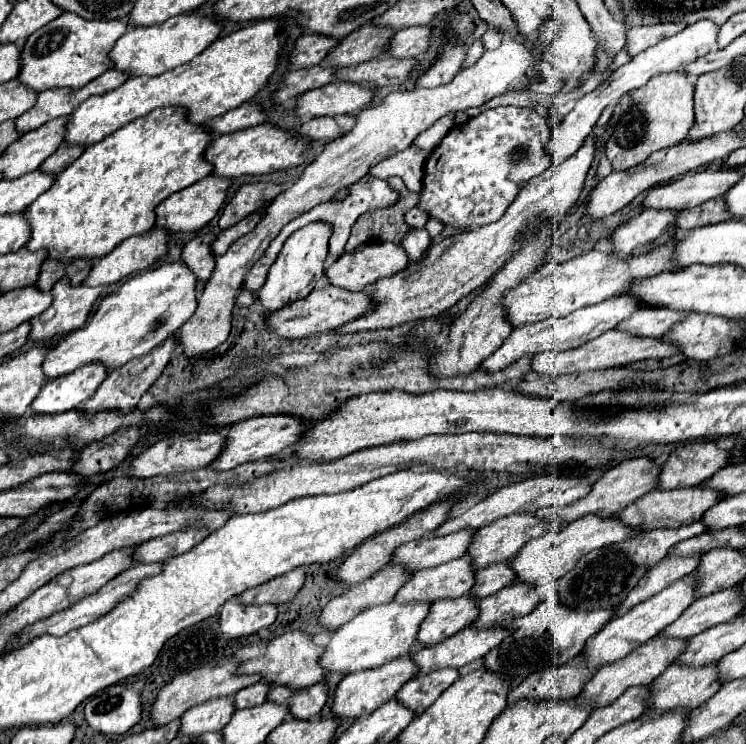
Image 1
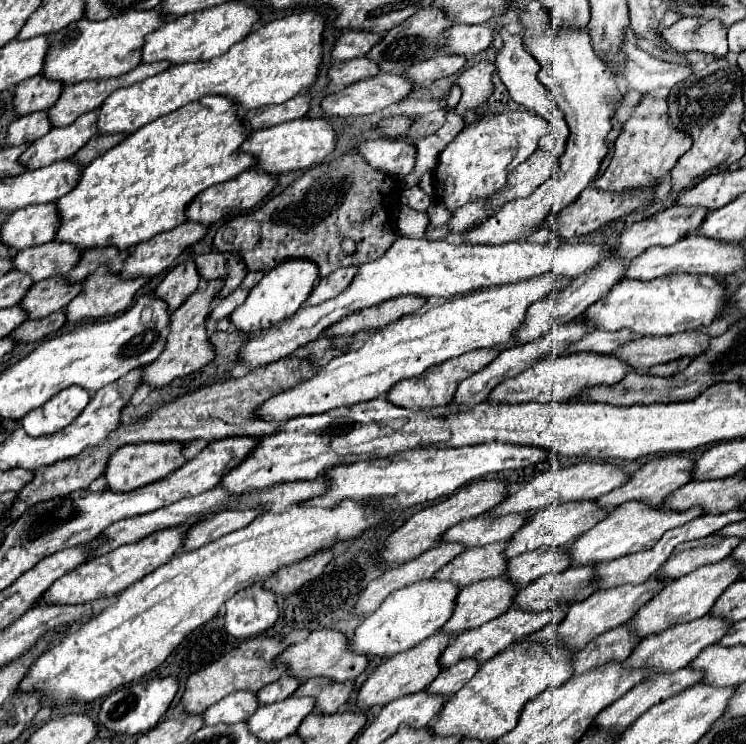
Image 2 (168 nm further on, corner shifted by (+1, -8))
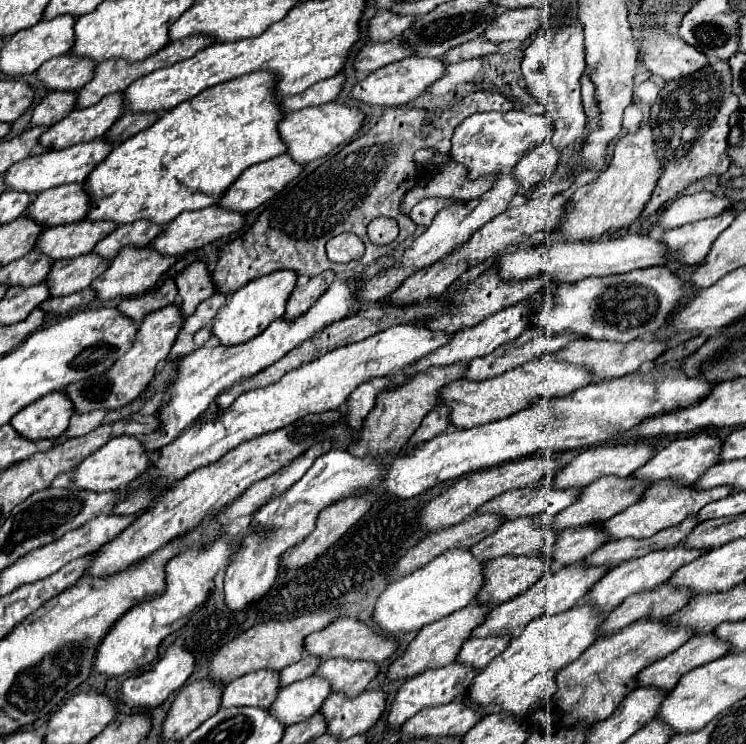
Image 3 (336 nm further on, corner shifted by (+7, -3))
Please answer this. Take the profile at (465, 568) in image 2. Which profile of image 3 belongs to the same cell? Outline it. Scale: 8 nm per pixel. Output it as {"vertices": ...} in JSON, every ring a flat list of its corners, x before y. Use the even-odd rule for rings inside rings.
{"vertices":[[533,516,517,518,501,524,499,530,471,546,471,554,481,562,499,556,531,556,541,542,553,542,553,538,557,538,557,534,537,534,537,530,533,530]]}

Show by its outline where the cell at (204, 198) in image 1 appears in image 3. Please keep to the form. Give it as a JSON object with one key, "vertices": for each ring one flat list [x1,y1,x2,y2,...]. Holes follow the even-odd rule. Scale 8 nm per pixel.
{"vertices":[[287,154,259,162,247,168,237,182,225,190,215,206,235,212,251,212,281,192,301,170,301,164,293,162]]}

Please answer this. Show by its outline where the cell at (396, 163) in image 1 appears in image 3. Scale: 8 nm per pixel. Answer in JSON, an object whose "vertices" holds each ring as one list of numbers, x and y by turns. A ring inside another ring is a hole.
{"vertices":[[423,198,413,210,411,210,411,220,419,226,429,226,435,218,435,214,447,206,447,200,443,198]]}

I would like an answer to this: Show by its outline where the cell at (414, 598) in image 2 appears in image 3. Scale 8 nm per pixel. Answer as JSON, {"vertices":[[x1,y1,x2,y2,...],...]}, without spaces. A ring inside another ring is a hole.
{"vertices":[[465,548,449,550,435,558,433,562,429,562,427,566,423,566,421,570,391,582,377,598,373,622,387,634,419,632,425,624,437,622,453,614,455,610,461,610,467,604,471,604,483,582,481,570,483,564,477,562,477,558,469,554,469,550]]}

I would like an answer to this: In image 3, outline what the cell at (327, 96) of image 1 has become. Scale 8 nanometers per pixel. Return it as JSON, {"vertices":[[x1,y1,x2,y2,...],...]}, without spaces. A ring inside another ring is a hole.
{"vertices":[[409,56,409,58,403,58,401,62,393,62,393,64,387,64,385,68,375,70,365,80,357,82,351,88,349,96,351,96,351,100,369,104,369,106,403,106,409,100,421,96,423,90,443,74,443,70,445,70,445,64,439,58]]}

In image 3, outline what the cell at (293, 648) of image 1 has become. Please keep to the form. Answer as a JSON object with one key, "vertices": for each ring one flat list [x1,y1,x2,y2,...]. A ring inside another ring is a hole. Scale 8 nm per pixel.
{"vertices":[[337,618,335,622,331,622,329,626,325,626,319,632,313,632,305,638,303,642,303,650,309,656,321,658,321,660,329,660,329,658,349,658,349,660,367,660,367,662,383,662,385,658,389,658,395,652,397,644,395,640,377,636,371,628,367,628,365,624,361,624,355,618]]}

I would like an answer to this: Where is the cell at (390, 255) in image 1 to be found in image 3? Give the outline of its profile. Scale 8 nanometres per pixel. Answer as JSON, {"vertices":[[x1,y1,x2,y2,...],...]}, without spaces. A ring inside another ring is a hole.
{"vertices":[[325,270,325,272,317,274,317,276,313,276,307,284,297,286,293,290,293,294,289,296,285,318,297,318,297,314,303,314,305,310,309,310,309,306,329,288,333,278,335,278,335,272]]}

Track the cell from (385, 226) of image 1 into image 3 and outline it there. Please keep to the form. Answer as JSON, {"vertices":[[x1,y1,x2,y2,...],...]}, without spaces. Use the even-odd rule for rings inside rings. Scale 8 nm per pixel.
{"vertices":[[344,232,327,242,326,252,332,262,349,263,360,259,364,255,365,246,358,236]]}

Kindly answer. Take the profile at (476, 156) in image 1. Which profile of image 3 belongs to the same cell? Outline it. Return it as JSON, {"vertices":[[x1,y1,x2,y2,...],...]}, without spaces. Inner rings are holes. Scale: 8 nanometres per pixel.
{"vertices":[[523,110,481,112,465,118,451,136,449,156,467,168,467,178,497,176,501,170,511,170,523,154,537,144,543,144,553,134,553,122,547,116,527,114]]}

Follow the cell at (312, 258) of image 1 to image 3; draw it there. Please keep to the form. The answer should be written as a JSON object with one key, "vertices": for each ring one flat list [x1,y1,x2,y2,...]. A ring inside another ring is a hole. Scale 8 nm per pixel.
{"vertices":[[277,270,273,274,265,274,265,278,255,278,249,286,231,294,213,320,213,336,217,336,221,344,241,344,261,334,273,320,277,320,277,316,281,318,285,314,287,300,297,286,297,278,299,274,295,270]]}

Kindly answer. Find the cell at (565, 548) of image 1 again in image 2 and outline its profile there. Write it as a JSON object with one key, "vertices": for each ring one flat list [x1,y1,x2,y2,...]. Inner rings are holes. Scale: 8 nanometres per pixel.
{"vertices":[[629,501,623,503,619,507,615,507,607,519,599,521,593,529,589,529,587,533,583,533,579,539,575,539,569,549,571,557,573,557,573,565,593,565,593,563,601,563,601,561,611,561,623,555,631,555,643,549,651,549,665,531,675,529,679,525,689,523,691,519,703,515,701,507,691,507,687,511,673,511,667,507,647,507,647,503,637,503,637,501]]}

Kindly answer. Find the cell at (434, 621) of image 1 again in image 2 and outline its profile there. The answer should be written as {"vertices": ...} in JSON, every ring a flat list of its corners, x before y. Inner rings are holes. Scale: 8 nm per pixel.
{"vertices":[[491,577,463,587,455,611,441,631,459,635,503,615,513,605,517,591,519,587,507,583,503,577]]}

